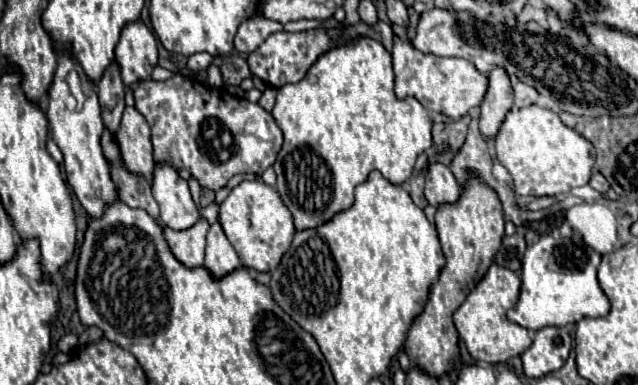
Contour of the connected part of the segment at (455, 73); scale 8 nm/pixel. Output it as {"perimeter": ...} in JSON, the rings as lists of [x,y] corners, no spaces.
{"perimeter":[[[394,36],[394,74],[396,74],[396,96],[414,96],[426,110],[442,112],[450,118],[460,118],[468,114],[470,108],[480,106],[488,88],[488,76],[478,72],[476,66],[464,58],[440,58],[432,54],[422,54],[412,46],[410,40]]]}

